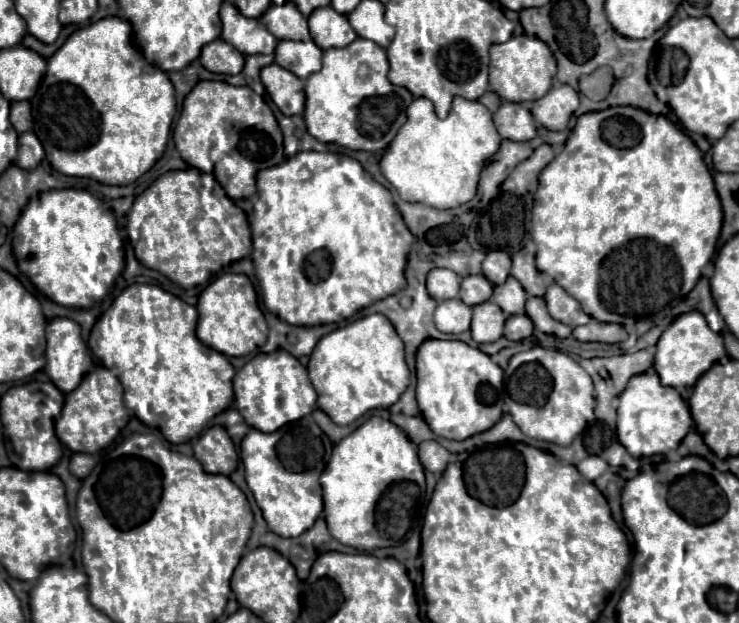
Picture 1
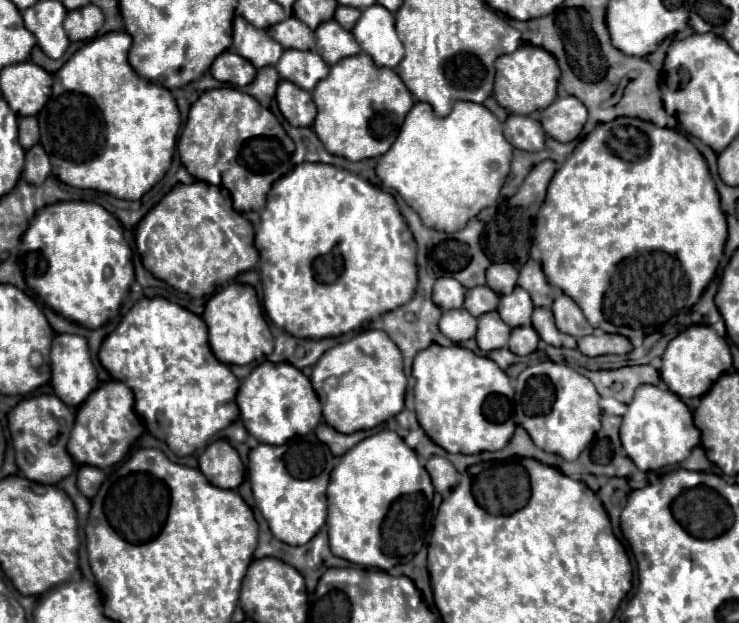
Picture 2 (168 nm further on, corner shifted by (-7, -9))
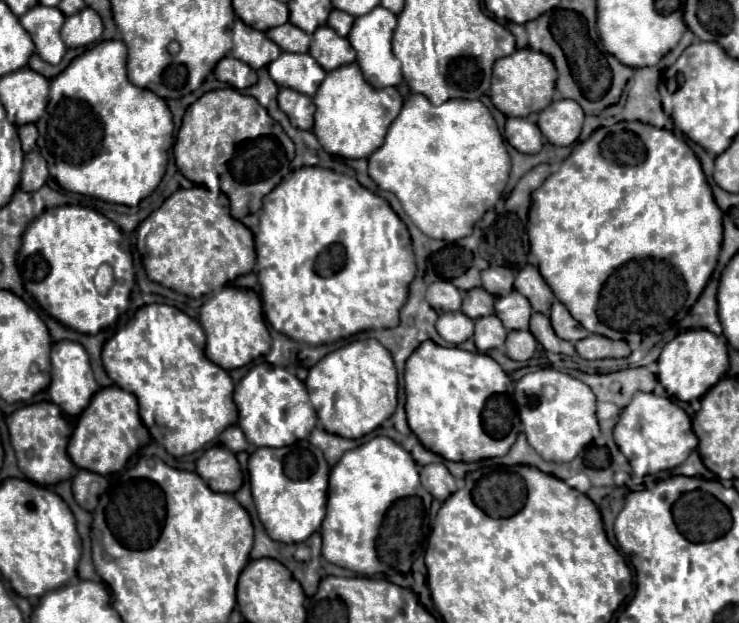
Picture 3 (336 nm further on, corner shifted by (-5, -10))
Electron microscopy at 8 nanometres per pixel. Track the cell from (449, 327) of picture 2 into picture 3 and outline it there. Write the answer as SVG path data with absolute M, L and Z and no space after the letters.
M444 312L436 322L436 330L446 342L460 344L474 334L474 322L462 312Z

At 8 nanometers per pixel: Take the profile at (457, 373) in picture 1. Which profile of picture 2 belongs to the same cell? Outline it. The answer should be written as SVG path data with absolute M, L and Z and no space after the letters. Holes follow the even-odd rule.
M432 343L428 349L424 349L416 355L412 375L416 379L414 403L416 403L418 423L422 425L426 435L436 445L444 447L448 453L474 455L474 453L482 453L482 451L498 451L510 441L516 421L514 421L514 407L512 407L512 401L508 395L514 395L514 389L512 389L508 375L492 359L480 357L460 345L442 347L442 345ZM500 397L506 397L510 403L506 405Z

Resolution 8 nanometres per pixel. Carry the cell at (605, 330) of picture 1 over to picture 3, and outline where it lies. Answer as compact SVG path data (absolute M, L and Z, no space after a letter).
M592 334L584 340L578 340L576 352L584 360L598 360L598 358L626 358L630 356L630 348L624 340L610 340L606 336Z

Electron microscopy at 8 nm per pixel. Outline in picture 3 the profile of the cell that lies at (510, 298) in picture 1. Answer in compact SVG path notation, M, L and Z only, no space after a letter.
M512 290L508 296L498 298L494 310L506 330L528 330L532 308L530 302L520 292Z

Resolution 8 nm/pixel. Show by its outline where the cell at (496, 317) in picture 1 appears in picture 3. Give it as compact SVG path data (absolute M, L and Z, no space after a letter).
M484 316L482 320L476 320L474 330L474 342L480 352L488 352L492 348L502 348L506 340L506 328L498 320L498 316Z

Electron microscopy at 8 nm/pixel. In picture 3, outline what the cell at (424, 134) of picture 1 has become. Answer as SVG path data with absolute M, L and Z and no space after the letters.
M410 94L402 106L402 112L398 114L398 118L390 124L388 128L388 134L386 134L386 140L382 144L382 148L378 148L376 152L372 152L372 156L368 158L368 176L380 184L382 190L388 190L392 194L396 194L396 198L400 200L404 212L410 216L410 220L430 238L436 238L436 240L444 240L444 242L456 242L460 238L466 238L472 234L472 228L474 228L474 222L480 220L480 214L482 212L474 212L474 210L480 210L484 206L494 206L498 202L498 198L502 196L506 184L508 184L508 172L510 172L510 156L508 156L508 150L504 146L504 140L498 132L498 126L496 126L496 120L492 118L490 110L480 102L480 100L448 100L440 106L434 106L430 104L430 100L422 94Z

